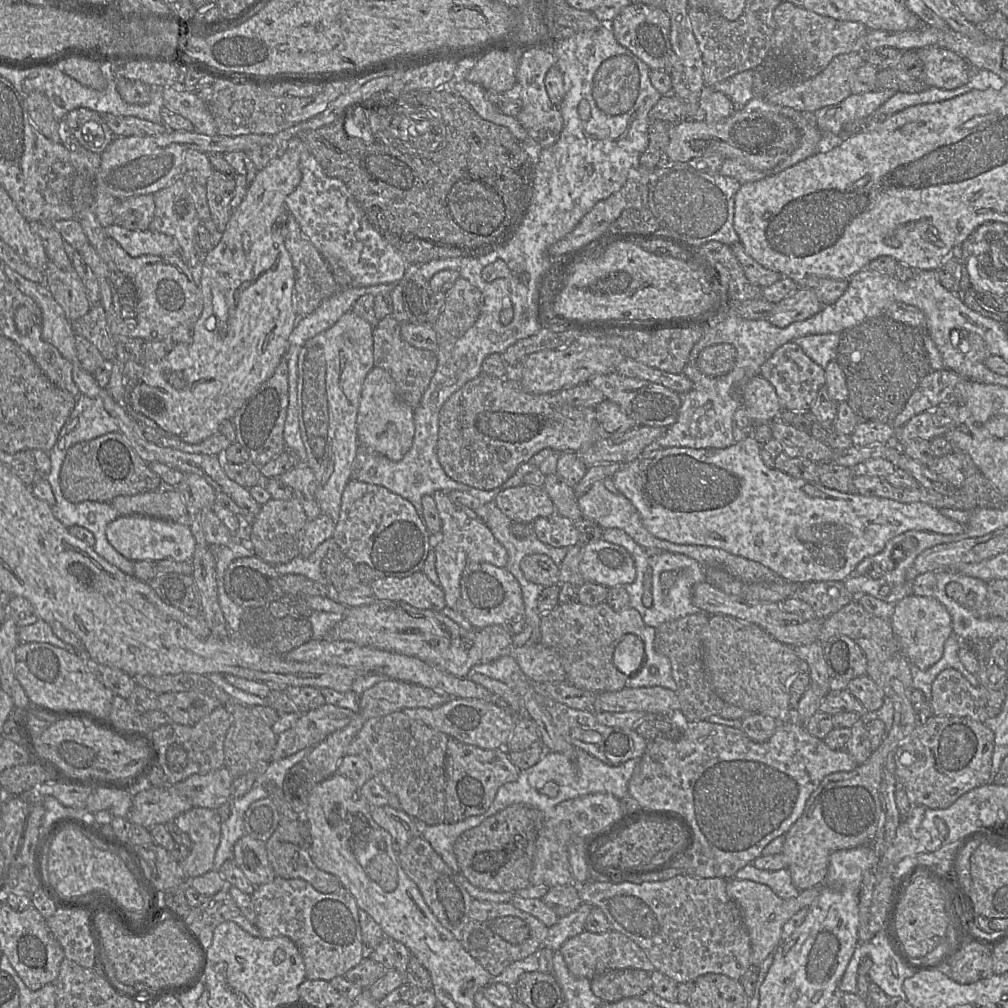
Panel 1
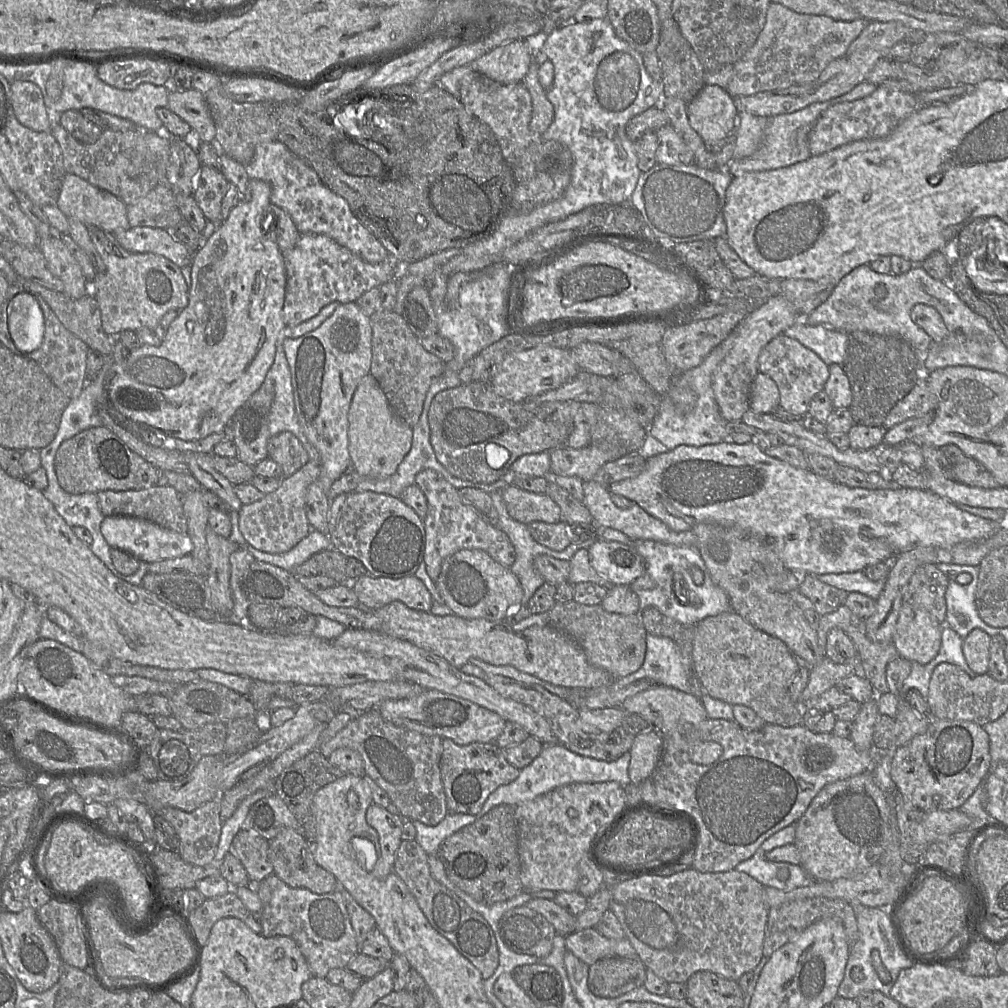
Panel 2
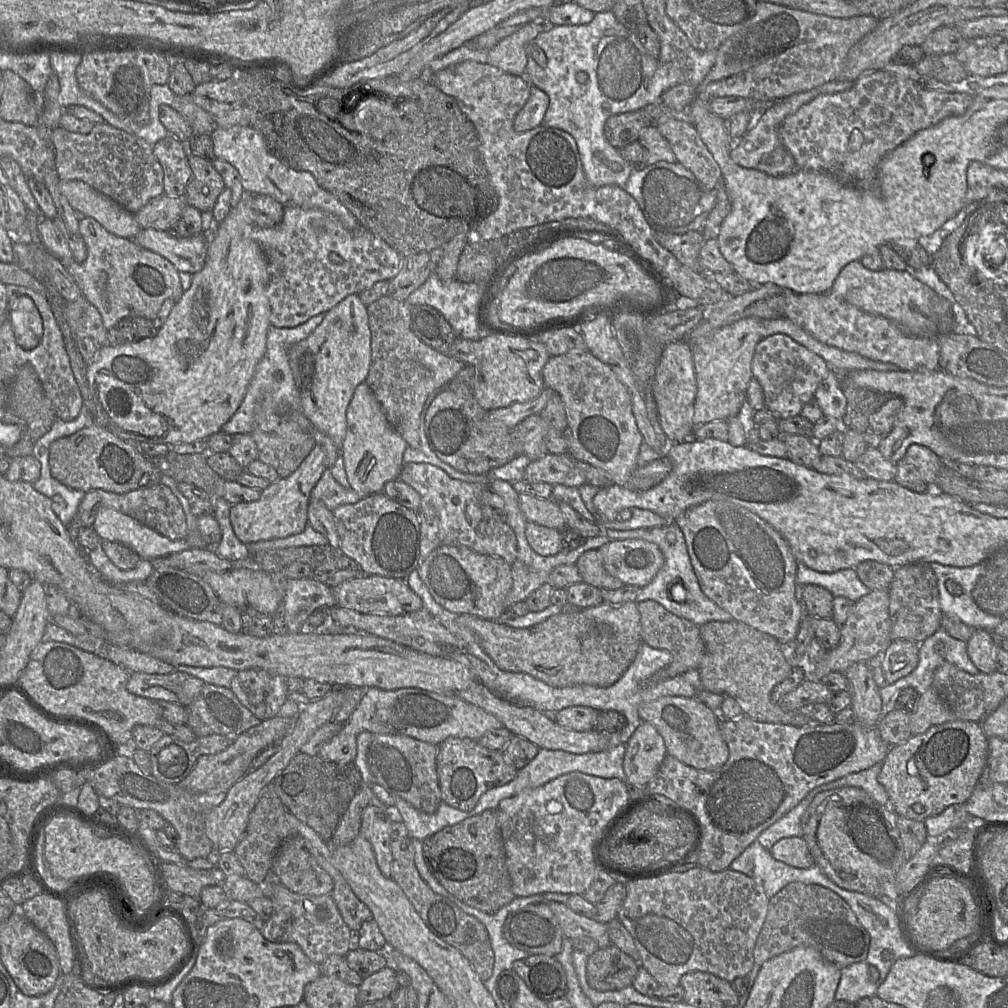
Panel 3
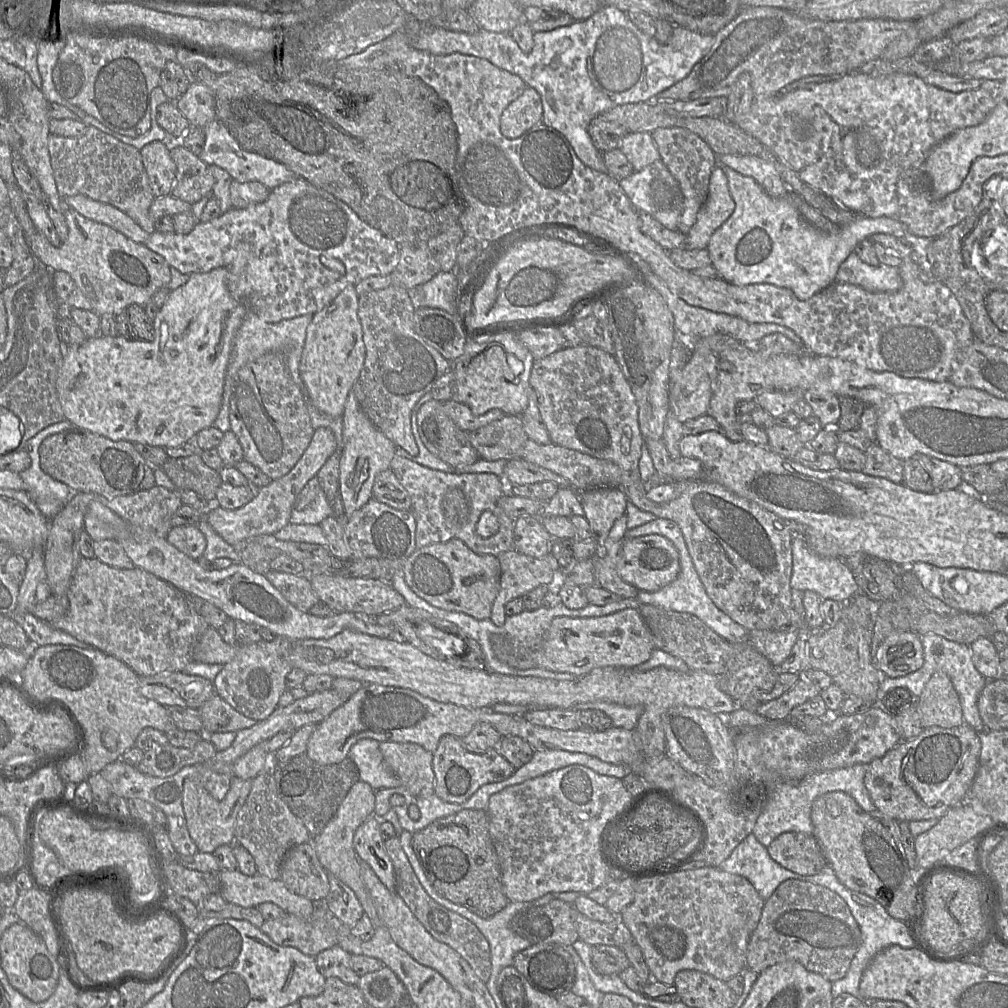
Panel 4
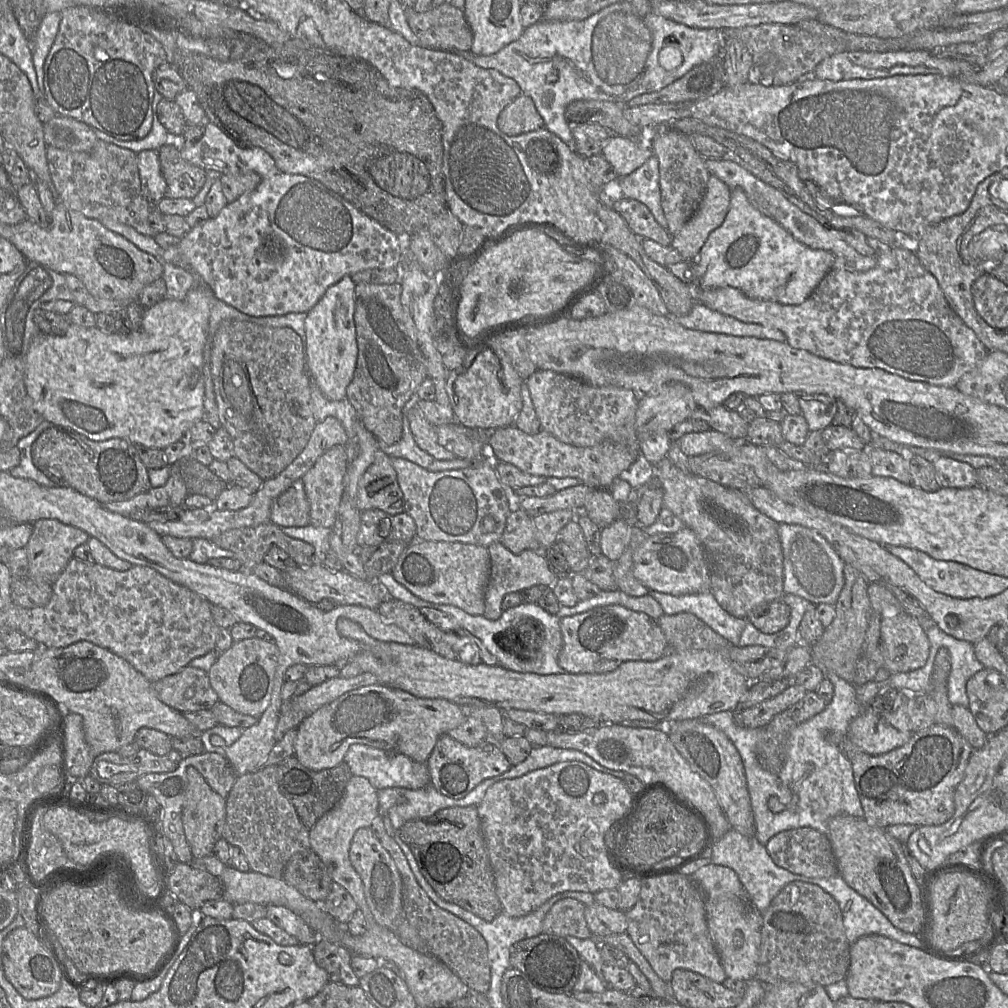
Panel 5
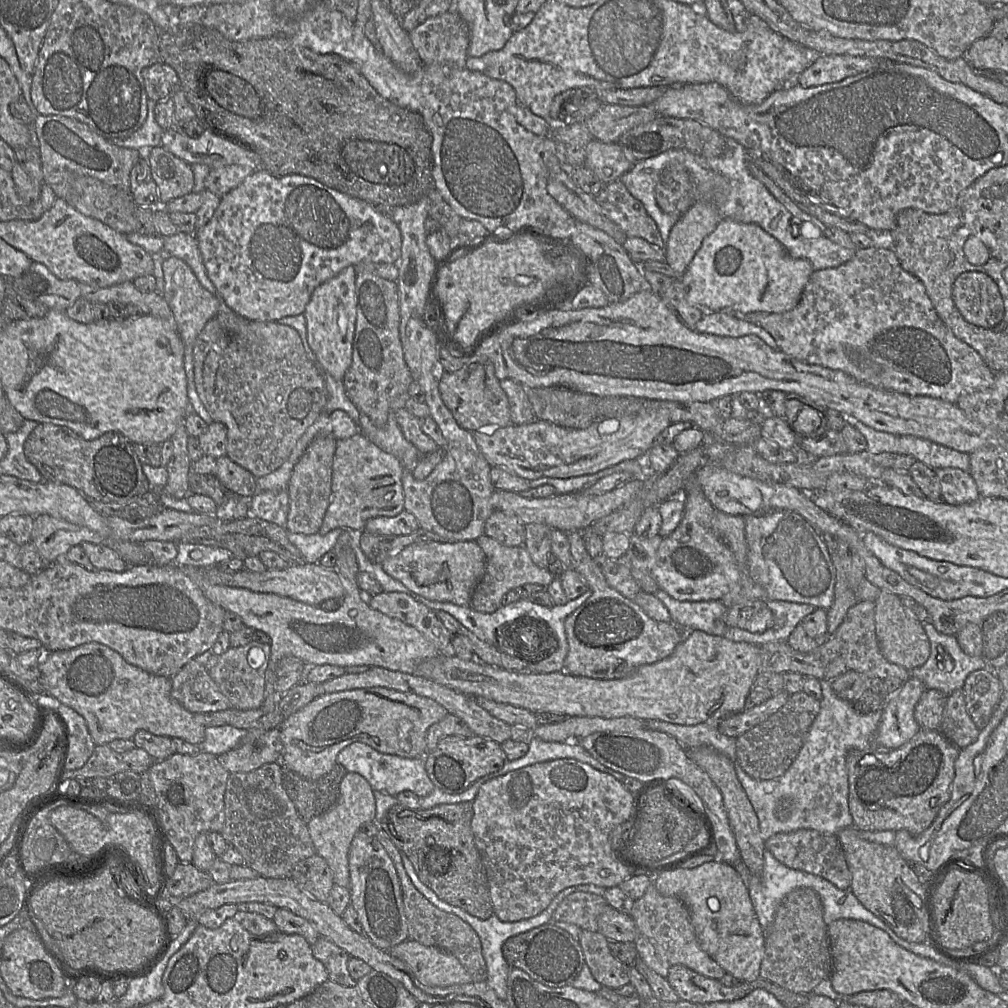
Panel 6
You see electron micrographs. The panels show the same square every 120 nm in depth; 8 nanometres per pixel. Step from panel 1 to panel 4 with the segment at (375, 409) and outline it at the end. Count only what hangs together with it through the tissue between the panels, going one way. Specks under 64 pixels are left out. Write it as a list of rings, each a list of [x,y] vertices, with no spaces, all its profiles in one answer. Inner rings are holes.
[[[350,389],[343,413],[343,447],[340,458],[339,484],[344,514],[351,514],[372,499],[372,488],[378,473],[390,468],[396,445],[377,429],[361,409]]]

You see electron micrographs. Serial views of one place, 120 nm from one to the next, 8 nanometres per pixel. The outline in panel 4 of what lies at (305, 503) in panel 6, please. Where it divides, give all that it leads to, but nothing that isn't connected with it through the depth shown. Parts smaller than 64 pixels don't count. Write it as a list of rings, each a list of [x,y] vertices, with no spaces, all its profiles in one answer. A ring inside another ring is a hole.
[[[336,450],[316,474],[316,478],[331,505],[334,517],[344,514],[342,497],[338,496],[338,493],[340,493],[340,458],[341,451]]]

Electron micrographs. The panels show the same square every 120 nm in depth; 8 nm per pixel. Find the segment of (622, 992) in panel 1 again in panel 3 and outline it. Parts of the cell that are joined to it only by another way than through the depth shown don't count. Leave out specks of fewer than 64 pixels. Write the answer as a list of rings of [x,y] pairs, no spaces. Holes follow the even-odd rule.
[[[614,945],[602,947],[588,957],[587,981],[599,992],[632,986],[640,964]]]

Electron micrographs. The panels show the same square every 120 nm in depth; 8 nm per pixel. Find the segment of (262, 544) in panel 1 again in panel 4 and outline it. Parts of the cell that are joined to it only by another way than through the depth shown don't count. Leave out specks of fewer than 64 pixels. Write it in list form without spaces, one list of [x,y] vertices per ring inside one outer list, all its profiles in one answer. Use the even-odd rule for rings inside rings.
[[[326,427],[314,430],[313,437],[295,466],[284,476],[272,480],[268,485],[255,489],[256,496],[246,505],[238,509],[227,510],[220,506],[211,506],[204,517],[230,545],[235,545],[246,538],[274,534],[289,524],[292,507],[296,497],[307,482],[314,478],[327,459],[337,450],[337,442],[333,432]]]

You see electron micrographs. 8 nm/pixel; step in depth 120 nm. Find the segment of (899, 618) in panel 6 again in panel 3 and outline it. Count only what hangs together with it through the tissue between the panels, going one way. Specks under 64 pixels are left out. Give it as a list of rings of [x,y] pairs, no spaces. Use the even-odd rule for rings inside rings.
[[[898,639],[890,643],[883,652],[882,672],[885,683],[894,684],[908,676],[919,662],[919,643],[911,640]]]

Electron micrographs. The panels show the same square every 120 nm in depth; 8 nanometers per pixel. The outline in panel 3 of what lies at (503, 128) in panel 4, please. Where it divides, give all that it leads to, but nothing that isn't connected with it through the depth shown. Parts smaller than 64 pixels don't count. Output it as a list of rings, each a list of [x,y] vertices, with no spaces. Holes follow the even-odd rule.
[[[530,86],[530,96],[514,118],[514,130],[522,133],[541,125],[548,103],[549,98],[545,92],[536,86]]]

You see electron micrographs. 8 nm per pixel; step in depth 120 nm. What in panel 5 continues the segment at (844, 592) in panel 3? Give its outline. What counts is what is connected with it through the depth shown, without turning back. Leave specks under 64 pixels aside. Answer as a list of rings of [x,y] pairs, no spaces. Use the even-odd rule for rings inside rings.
[[[779,524],[778,535],[783,553],[783,591],[806,599],[811,604],[835,605],[844,586],[845,563],[832,546],[812,529]]]

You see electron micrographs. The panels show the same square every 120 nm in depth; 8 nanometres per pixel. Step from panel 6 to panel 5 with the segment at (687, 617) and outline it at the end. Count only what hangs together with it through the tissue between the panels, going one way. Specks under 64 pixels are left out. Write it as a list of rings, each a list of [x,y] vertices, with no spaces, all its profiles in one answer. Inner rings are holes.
[[[649,590],[648,595],[661,605],[664,614],[692,613],[735,646],[739,645],[741,634],[748,623],[747,619],[726,612],[710,590],[679,596]]]

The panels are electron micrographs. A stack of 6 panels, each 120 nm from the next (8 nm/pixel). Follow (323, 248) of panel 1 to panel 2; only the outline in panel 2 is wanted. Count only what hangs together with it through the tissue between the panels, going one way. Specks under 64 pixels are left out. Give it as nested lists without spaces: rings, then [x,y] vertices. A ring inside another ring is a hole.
[[[275,140],[258,145],[252,160],[244,166],[250,180],[258,179],[270,185],[271,204],[288,213],[299,233],[326,235],[370,263],[390,258],[388,251],[353,214],[346,200],[325,186],[317,173],[283,143]]]

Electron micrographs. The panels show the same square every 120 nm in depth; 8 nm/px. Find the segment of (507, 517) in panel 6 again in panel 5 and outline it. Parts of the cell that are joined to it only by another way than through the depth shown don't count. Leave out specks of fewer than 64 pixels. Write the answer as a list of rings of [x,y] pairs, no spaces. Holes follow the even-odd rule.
[[[515,502],[513,505],[514,510],[509,514],[506,520],[506,525],[499,543],[514,554],[519,554],[527,549],[537,550],[537,541],[535,539],[532,517],[530,517],[524,510],[517,508]]]

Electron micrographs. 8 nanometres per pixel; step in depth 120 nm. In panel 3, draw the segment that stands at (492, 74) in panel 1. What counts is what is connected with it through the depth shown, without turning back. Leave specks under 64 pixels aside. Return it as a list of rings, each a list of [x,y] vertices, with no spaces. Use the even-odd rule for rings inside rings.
[[[547,21],[526,24],[491,48],[487,63],[506,73],[522,76],[527,63],[526,45],[532,42],[538,34],[549,30],[552,26]]]

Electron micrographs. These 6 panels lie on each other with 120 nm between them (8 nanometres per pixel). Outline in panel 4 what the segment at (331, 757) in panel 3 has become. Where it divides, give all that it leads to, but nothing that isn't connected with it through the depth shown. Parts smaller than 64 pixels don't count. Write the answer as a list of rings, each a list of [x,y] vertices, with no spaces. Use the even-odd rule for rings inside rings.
[[[364,685],[316,725],[305,753],[311,760],[322,765],[339,763],[347,759],[350,748],[364,738],[378,742],[415,743],[434,753],[443,736],[453,735],[461,739],[480,722],[491,724],[503,737],[517,734],[516,717],[509,714],[437,702],[410,689]]]

